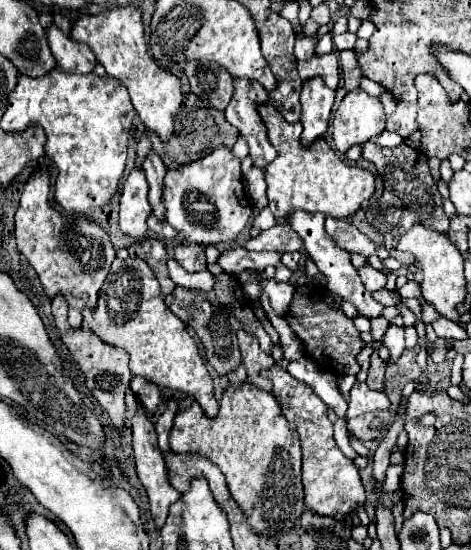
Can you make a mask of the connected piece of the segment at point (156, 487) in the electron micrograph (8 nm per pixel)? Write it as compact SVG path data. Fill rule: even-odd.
M138 410L132 418L132 434L134 434L134 462L136 462L136 472L138 472L138 478L142 482L142 486L146 488L146 494L148 494L148 502L150 502L150 512L152 512L152 518L154 518L154 524L156 528L160 530L166 522L166 516L168 516L168 510L170 506L180 498L180 492L174 490L168 482L168 470L166 470L166 462L164 462L164 456L158 448L158 440L156 440L156 430L154 430L154 424L148 420L148 416L144 414L144 410Z

